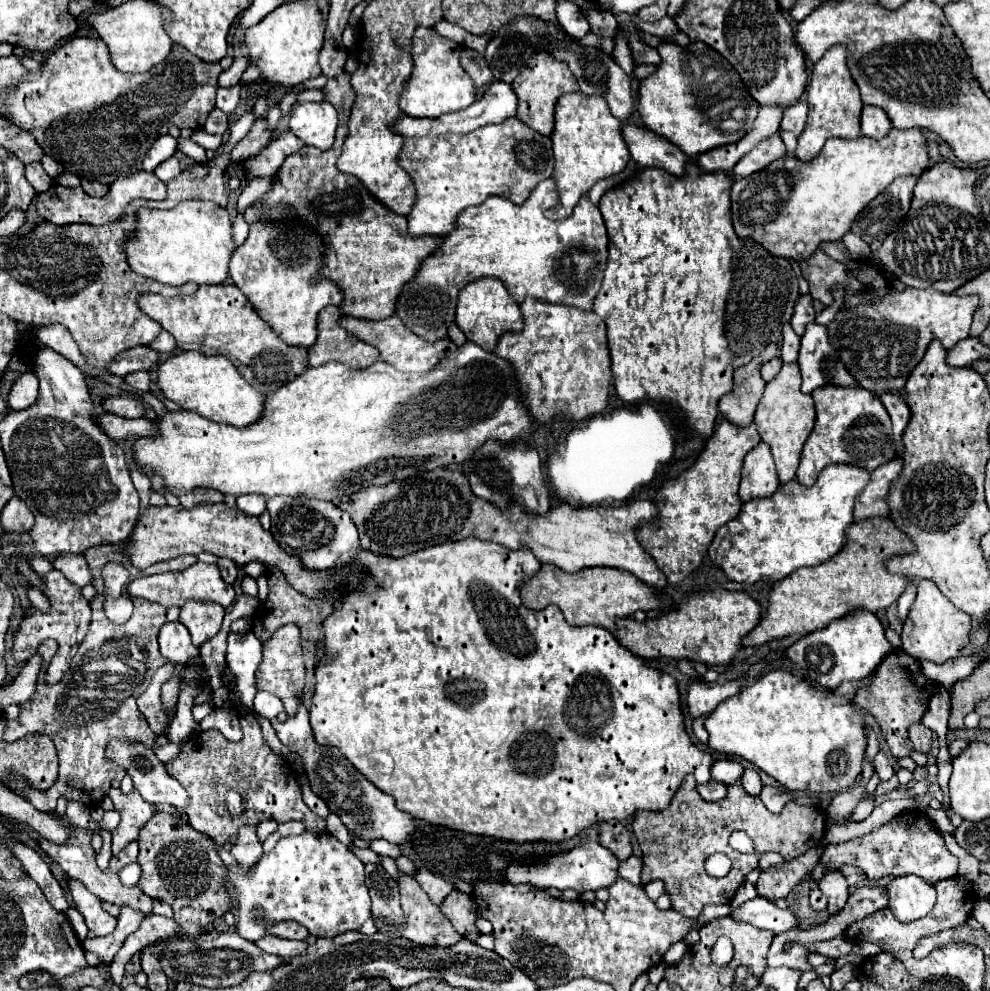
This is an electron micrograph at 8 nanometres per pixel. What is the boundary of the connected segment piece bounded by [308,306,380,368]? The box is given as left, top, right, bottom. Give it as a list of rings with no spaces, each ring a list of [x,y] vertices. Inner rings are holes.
[[[328,306],[318,316],[318,340],[308,348],[310,366],[322,366],[330,360],[348,362],[352,368],[366,368],[380,356],[378,348],[350,336],[340,326],[340,306]]]

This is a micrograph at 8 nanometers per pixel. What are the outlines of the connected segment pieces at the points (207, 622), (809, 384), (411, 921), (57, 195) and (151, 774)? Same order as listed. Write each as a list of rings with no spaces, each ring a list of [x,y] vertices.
[[[186,600],[186,604],[180,608],[180,622],[184,622],[190,630],[192,644],[202,646],[206,640],[218,634],[224,614],[226,610],[220,604]]]
[[[816,322],[806,326],[802,336],[800,356],[798,356],[800,372],[802,372],[802,392],[814,392],[822,386],[858,386],[858,380],[850,374],[850,370],[840,360],[838,352],[832,348],[828,340],[828,328]]]
[[[402,874],[398,886],[402,908],[408,920],[402,932],[404,938],[414,944],[428,946],[454,946],[458,940],[462,940],[442,910],[428,900],[428,894],[420,888],[414,876]]]
[[[136,172],[130,176],[120,176],[110,184],[110,190],[104,198],[92,198],[88,196],[80,186],[76,188],[64,188],[58,184],[52,184],[48,192],[38,194],[36,200],[36,210],[38,214],[52,222],[52,224],[72,224],[72,222],[84,222],[84,224],[94,224],[94,226],[102,226],[102,224],[110,224],[110,222],[118,222],[126,210],[126,206],[136,200],[136,198],[146,198],[146,200],[164,200],[166,198],[166,184],[162,180],[158,180],[152,172]]]
[[[112,740],[108,744],[108,758],[118,762],[122,768],[126,768],[126,772],[134,780],[134,788],[142,794],[144,800],[148,800],[152,804],[172,804],[172,806],[176,806],[180,810],[188,808],[188,802],[190,802],[188,792],[180,786],[180,782],[176,778],[172,778],[166,772],[164,764],[144,744],[130,744],[128,740]]]

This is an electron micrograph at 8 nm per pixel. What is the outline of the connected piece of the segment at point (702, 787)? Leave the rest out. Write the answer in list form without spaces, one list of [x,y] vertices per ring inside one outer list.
[[[710,780],[708,784],[698,784],[698,792],[704,800],[710,800],[710,802],[716,802],[716,800],[722,800],[726,796],[726,786],[722,784],[716,784],[714,780]]]

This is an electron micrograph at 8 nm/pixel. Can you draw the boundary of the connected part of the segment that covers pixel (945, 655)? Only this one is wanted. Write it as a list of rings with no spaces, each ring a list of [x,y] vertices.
[[[920,580],[916,600],[910,608],[910,614],[908,614],[902,634],[900,634],[902,648],[918,660],[930,660],[930,662],[942,664],[950,658],[960,656],[962,650],[968,648],[970,634],[972,634],[972,618],[966,612],[958,610],[938,590],[938,586],[932,580]]]

